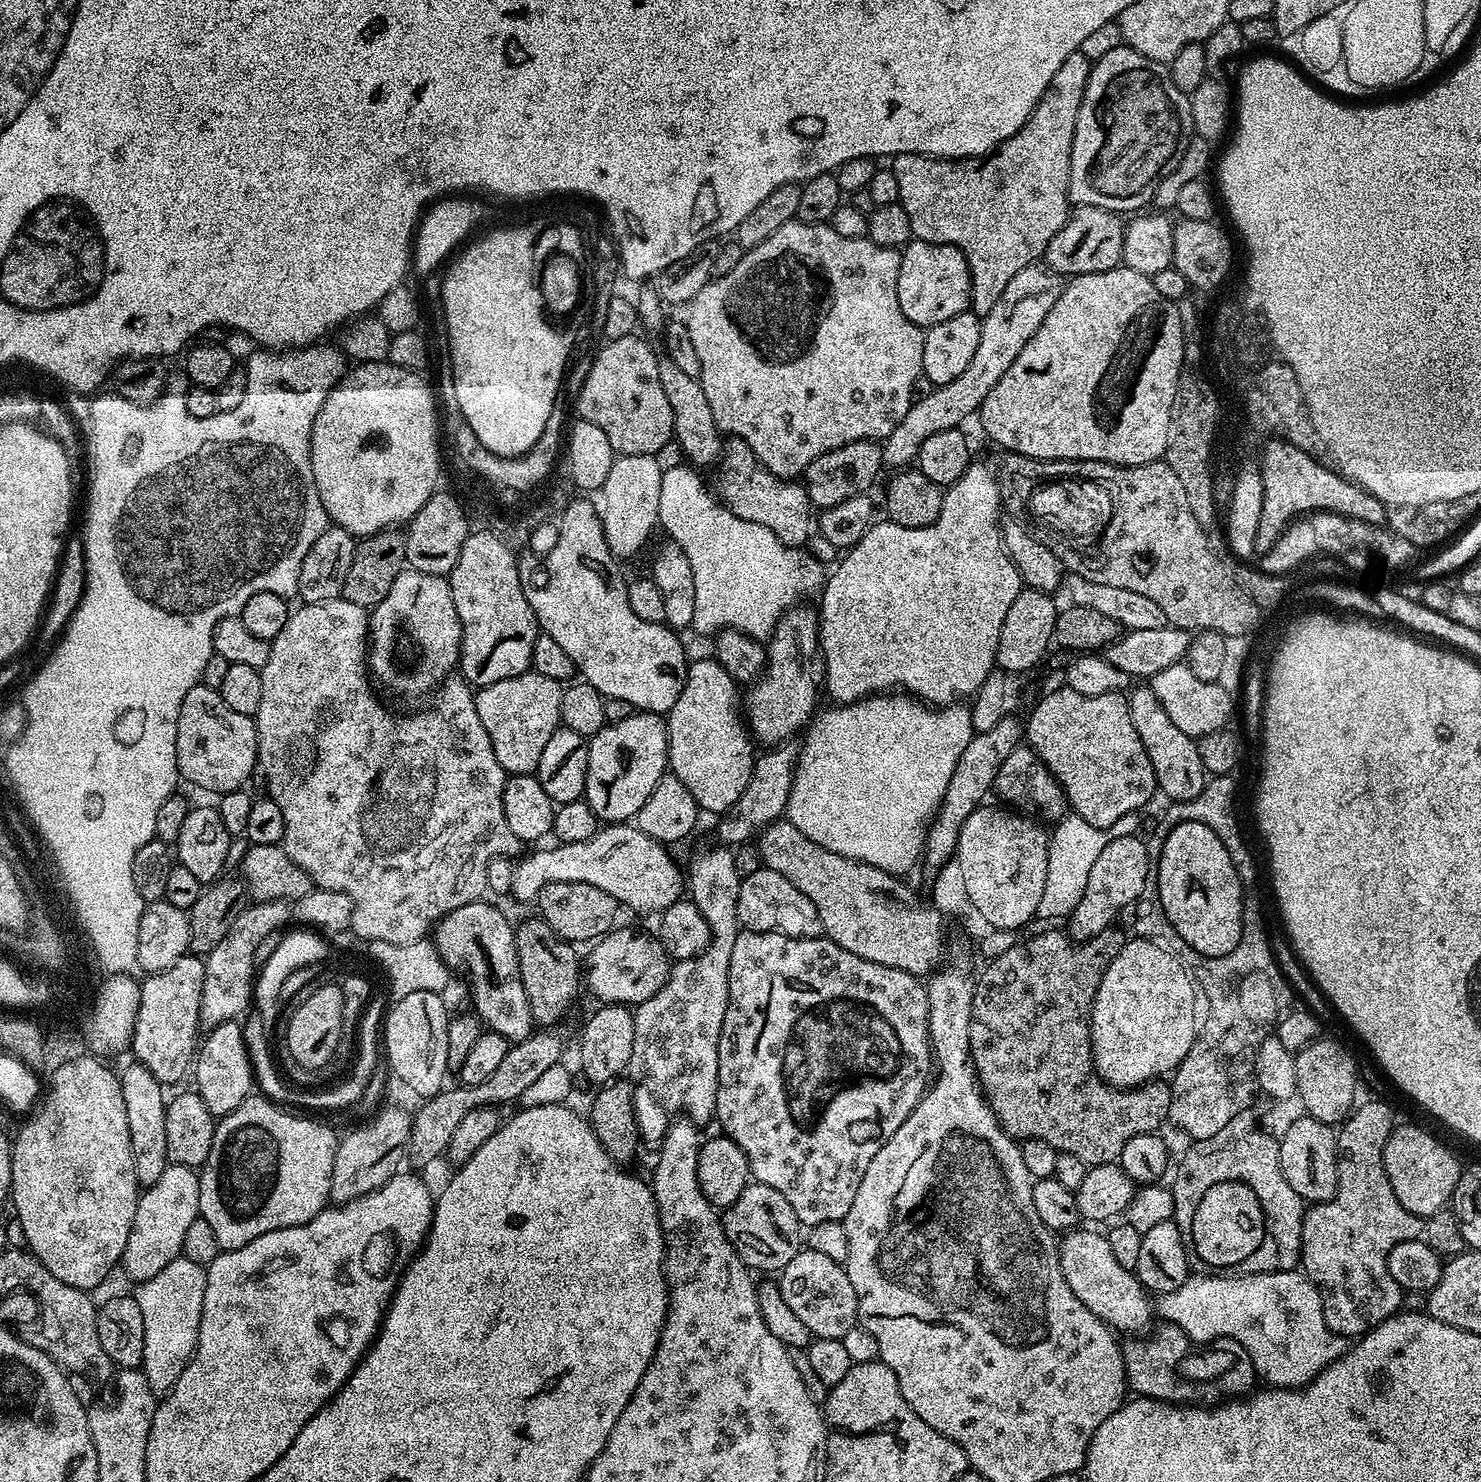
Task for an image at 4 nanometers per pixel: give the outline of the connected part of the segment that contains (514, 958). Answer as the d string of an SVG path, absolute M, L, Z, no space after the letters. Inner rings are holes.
M481 898L458 910L450 910L436 923L434 943L449 969L459 964L468 967L468 984L472 987L475 1015L486 1025L487 1031L502 1034L509 1042L524 1040L532 1035L530 1001L519 973L518 950L515 949L516 928L504 917L500 908ZM488 1023L488 1024L487 1024Z

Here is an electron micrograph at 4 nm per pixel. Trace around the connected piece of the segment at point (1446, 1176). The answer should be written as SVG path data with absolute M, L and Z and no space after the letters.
M1404 1124L1401 1128L1400 1125L1393 1127L1386 1142L1384 1169L1398 1202L1402 1202L1410 1214L1427 1218L1449 1207L1454 1186L1458 1186L1462 1164L1456 1161L1455 1154L1442 1141L1435 1140L1426 1129Z

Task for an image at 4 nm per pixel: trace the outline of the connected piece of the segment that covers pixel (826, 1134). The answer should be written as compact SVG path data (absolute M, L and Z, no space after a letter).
M742 930L736 935L734 950L730 950L730 978L728 979L726 1018L722 1022L722 1034L718 1038L718 1094L716 1095L715 1119L720 1120L721 1126L724 1127L721 1128L723 1135L733 1140L742 1150L742 1154L746 1154L751 1179L758 1184L774 1186L774 1190L778 1190L778 1194L782 1194L782 1198L786 1198L786 1202L790 1202L798 1222L805 1229L818 1226L822 1222L834 1222L835 1220L842 1222L846 1218L846 1214L850 1214L850 1206L854 1203L854 1194L858 1194L862 1174L866 1174L867 1168L870 1167L870 1162L874 1162L874 1154L878 1154L878 1150L882 1150L882 1146L886 1146L886 1142L892 1137L894 1130L898 1130L898 1126L902 1126L902 1122L906 1122L906 1118L910 1118L910 1114L916 1109L918 1102L924 1097L924 1093L929 1087L930 1073L933 1068L934 1060L930 1055L930 1045L928 1043L928 989L917 977L897 968L882 966L878 962L866 962L866 958L858 958L858 954L850 954L850 950L842 950L842 946L838 946L827 938L799 940L793 936L783 936L781 932L750 932L747 930Z

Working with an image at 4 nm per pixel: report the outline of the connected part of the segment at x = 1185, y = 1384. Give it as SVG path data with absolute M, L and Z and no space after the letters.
M1167 1322L1157 1323L1143 1338L1129 1340L1122 1348L1124 1373L1129 1389L1137 1397L1181 1406L1215 1406L1243 1397L1257 1387L1250 1354L1233 1340L1225 1338L1207 1346L1194 1346L1184 1331Z

